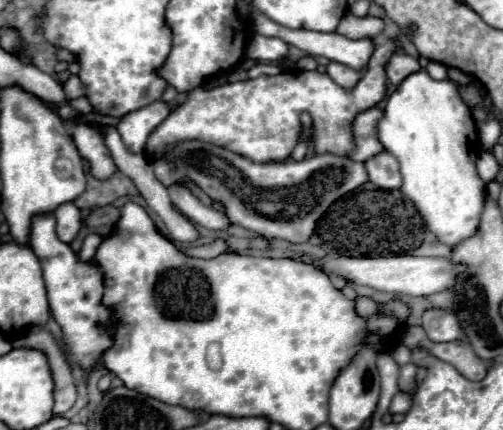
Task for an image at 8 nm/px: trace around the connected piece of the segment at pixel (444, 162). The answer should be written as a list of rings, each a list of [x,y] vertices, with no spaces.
[[[426,70],[408,74],[386,98],[386,108],[376,132],[384,150],[394,154],[400,162],[400,174],[404,178],[404,184],[400,188],[402,194],[414,202],[414,206],[424,216],[428,228],[438,236],[438,240],[454,248],[464,238],[470,238],[480,224],[486,184],[476,174],[476,160],[480,156],[476,124],[470,106],[464,104],[460,98],[456,82],[434,80],[426,74]]]

